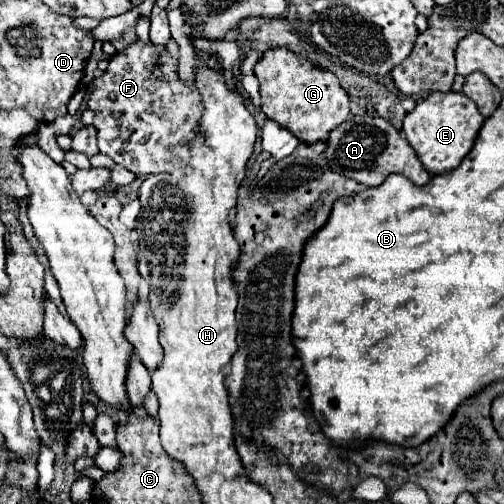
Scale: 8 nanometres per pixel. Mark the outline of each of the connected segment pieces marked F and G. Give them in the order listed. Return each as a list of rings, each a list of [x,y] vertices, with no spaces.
[[[136,38],[130,46],[116,52],[110,58],[108,68],[100,78],[94,78],[94,92],[88,98],[88,108],[94,112],[94,128],[100,154],[110,156],[122,168],[136,176],[148,176],[158,172],[174,172],[176,164],[184,166],[190,158],[190,146],[198,134],[198,122],[204,114],[200,92],[180,80],[176,62],[170,58],[164,46],[142,42]]]
[[[270,48],[254,66],[254,74],[260,80],[260,108],[280,126],[290,130],[300,142],[314,144],[340,126],[350,112],[350,98],[340,86],[340,80],[328,72],[314,68],[304,56],[290,52],[288,48]]]

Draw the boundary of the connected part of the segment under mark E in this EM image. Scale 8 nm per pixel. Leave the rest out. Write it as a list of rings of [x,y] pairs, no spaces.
[[[432,92],[422,102],[418,102],[410,114],[406,114],[402,130],[416,156],[420,158],[424,170],[430,174],[442,174],[454,170],[472,150],[482,124],[484,116],[468,96],[458,92]]]

